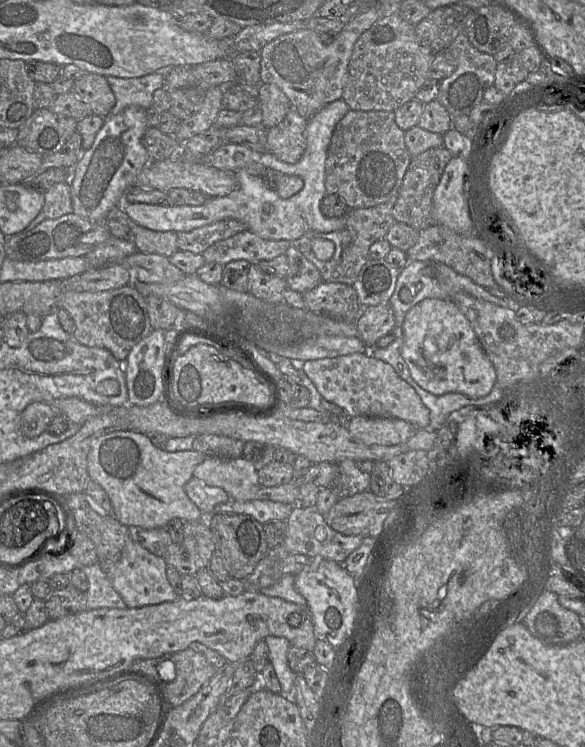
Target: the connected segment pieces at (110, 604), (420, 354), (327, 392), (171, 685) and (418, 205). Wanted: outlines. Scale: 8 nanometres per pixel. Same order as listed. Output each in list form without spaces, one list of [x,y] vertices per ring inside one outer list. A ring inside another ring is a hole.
[[[98,563],[78,568],[81,568],[88,579],[88,589],[85,592],[87,609],[127,608],[121,596],[115,591],[111,580]]]
[[[424,299],[406,314],[401,355],[412,378],[424,390],[443,395],[461,393],[469,398],[488,395],[497,379],[493,363],[486,355],[467,317],[451,299]]]
[[[354,353],[308,360],[304,362],[303,369],[321,396],[343,408],[349,418],[356,416],[398,418],[421,429],[429,426],[429,409],[413,387],[403,380],[390,364],[372,355]]]
[[[191,648],[171,653],[171,655],[168,655],[167,657],[169,657],[169,660],[165,661],[172,661],[175,667],[176,676],[173,681],[155,681],[155,683],[158,685],[158,693],[161,702],[169,705],[170,707],[180,706],[194,696],[217,671],[203,654],[196,652]]]
[[[440,147],[428,149],[411,159],[411,162],[404,175],[402,184],[399,188],[397,201],[393,208],[393,217],[396,222],[405,223],[406,225],[418,231],[423,230],[432,224],[437,224],[432,223],[433,194],[437,185],[439,184],[445,166],[452,157],[453,156],[448,149],[446,149],[445,147]]]

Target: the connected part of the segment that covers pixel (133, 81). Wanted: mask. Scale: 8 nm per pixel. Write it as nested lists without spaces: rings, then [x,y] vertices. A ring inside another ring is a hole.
[[[157,70],[137,78],[106,77],[115,96],[115,104],[109,115],[116,115],[129,106],[151,107],[154,91],[165,87],[167,71]]]

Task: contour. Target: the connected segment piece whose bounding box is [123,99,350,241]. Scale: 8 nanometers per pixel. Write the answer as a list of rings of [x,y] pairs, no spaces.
[[[339,99],[315,113],[307,122],[306,149],[301,159],[295,164],[283,162],[268,151],[256,154],[256,162],[266,168],[303,179],[303,188],[290,198],[282,199],[275,189],[268,186],[268,182],[262,176],[240,169],[234,172],[237,188],[227,196],[209,197],[199,206],[123,203],[124,212],[138,225],[154,231],[189,232],[223,219],[239,220],[246,224],[251,232],[270,240],[294,241],[311,231],[329,233],[341,230],[345,227],[345,216],[324,216],[320,210],[320,203],[327,194],[325,163],[331,138],[337,123],[349,110],[347,103]]]

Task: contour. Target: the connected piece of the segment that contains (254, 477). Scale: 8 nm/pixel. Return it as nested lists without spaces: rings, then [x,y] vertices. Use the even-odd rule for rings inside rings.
[[[206,456],[204,461],[195,467],[193,476],[209,486],[222,488],[229,494],[230,499],[237,501],[257,499],[260,487],[258,471],[243,457]]]

